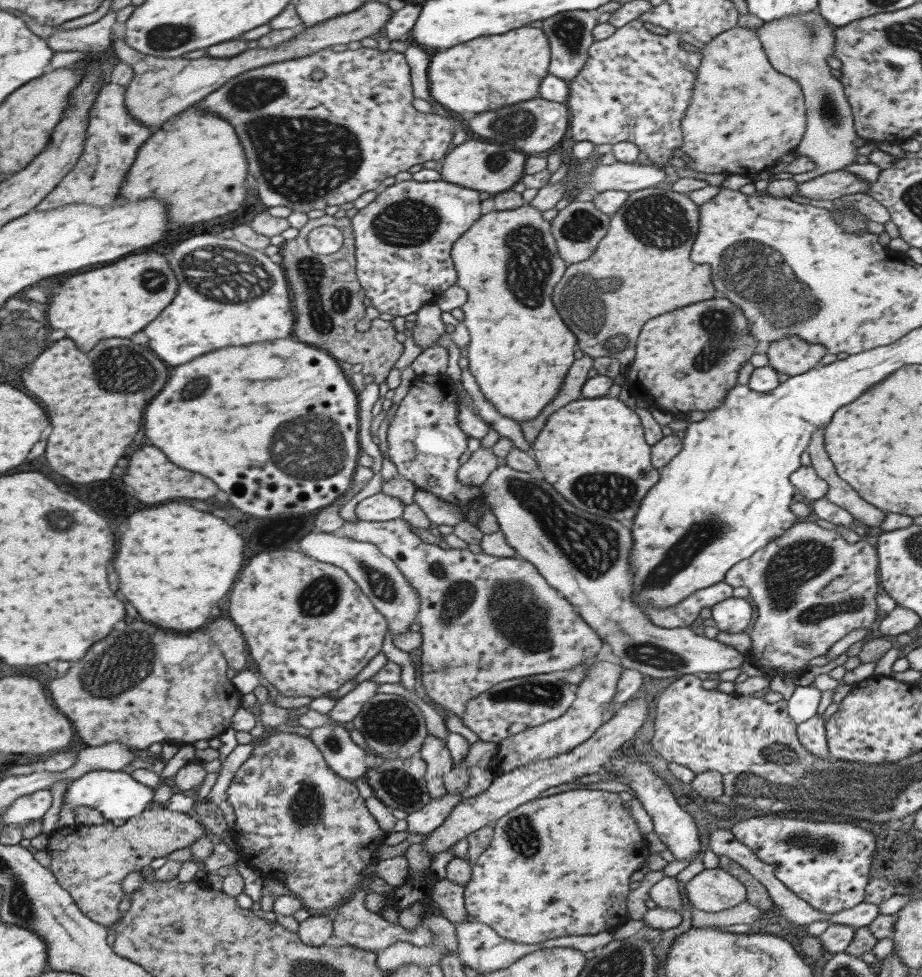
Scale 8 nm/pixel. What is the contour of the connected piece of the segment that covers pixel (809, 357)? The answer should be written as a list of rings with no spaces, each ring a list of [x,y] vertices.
[[[786,334],[779,340],[769,342],[766,355],[768,359],[768,365],[775,373],[785,374],[788,377],[801,375],[807,370],[819,365],[819,360],[822,356],[825,356],[825,347],[820,344],[805,343],[804,340],[800,340],[798,336],[794,334]]]

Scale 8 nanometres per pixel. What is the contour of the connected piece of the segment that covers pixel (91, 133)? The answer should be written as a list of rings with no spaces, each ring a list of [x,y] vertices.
[[[107,83],[100,88],[86,120],[85,142],[73,168],[53,187],[45,198],[33,208],[51,210],[64,204],[107,204],[117,196],[125,173],[134,161],[138,148],[147,140],[153,129],[134,120],[124,107],[124,86]]]

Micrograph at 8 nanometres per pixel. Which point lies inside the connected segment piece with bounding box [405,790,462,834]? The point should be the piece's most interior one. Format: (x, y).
(423, 821)

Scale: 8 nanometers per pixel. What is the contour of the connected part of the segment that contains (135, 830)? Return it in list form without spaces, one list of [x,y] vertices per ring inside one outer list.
[[[153,803],[124,822],[58,827],[49,834],[45,850],[51,857],[48,870],[85,917],[106,927],[117,922],[121,916],[118,910],[124,895],[121,880],[129,872],[140,872],[154,859],[188,848],[197,839],[206,836],[203,829],[191,813],[175,812]]]

